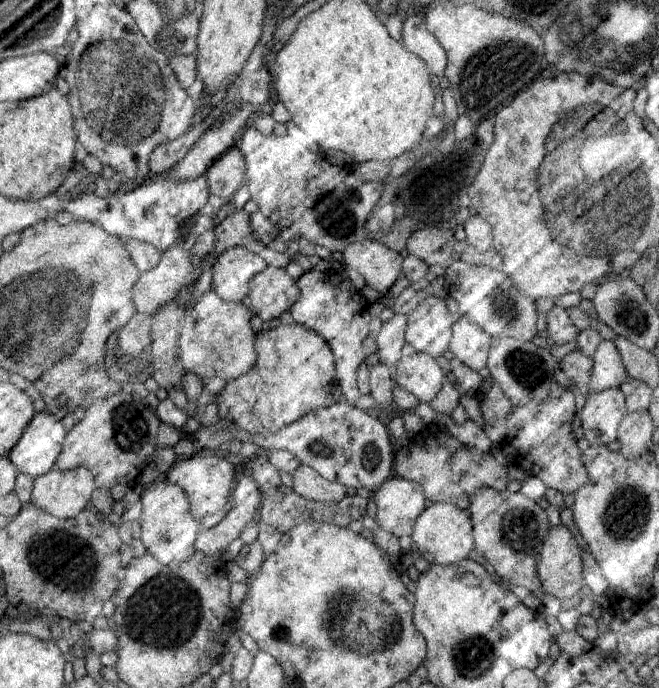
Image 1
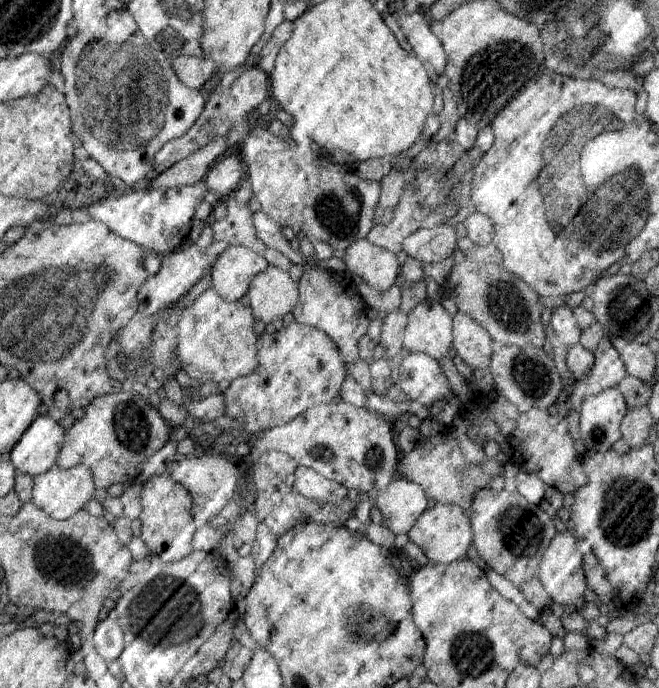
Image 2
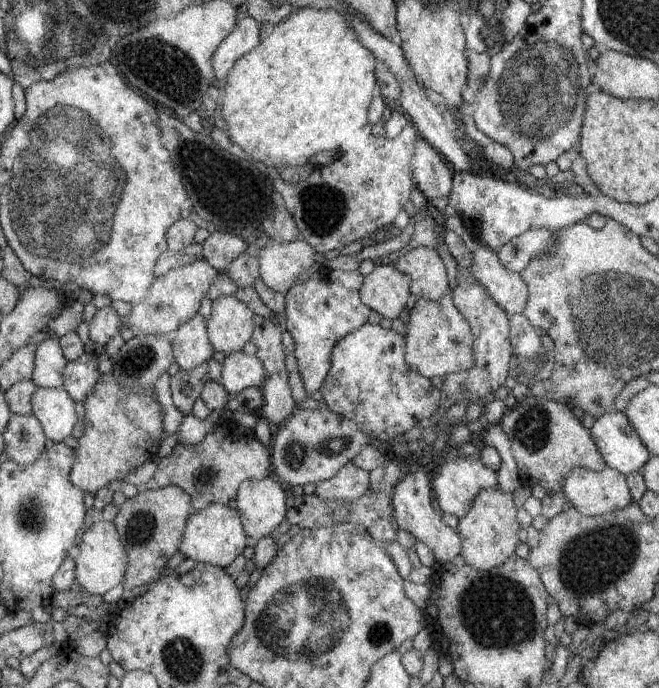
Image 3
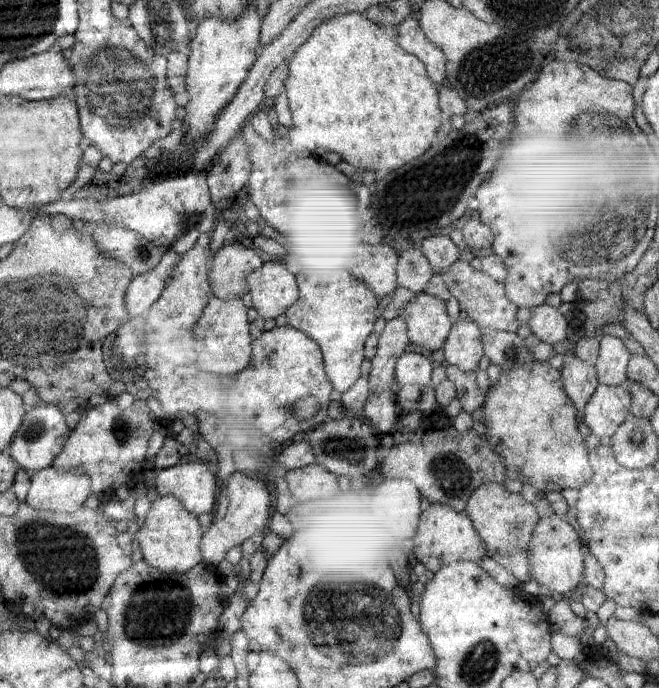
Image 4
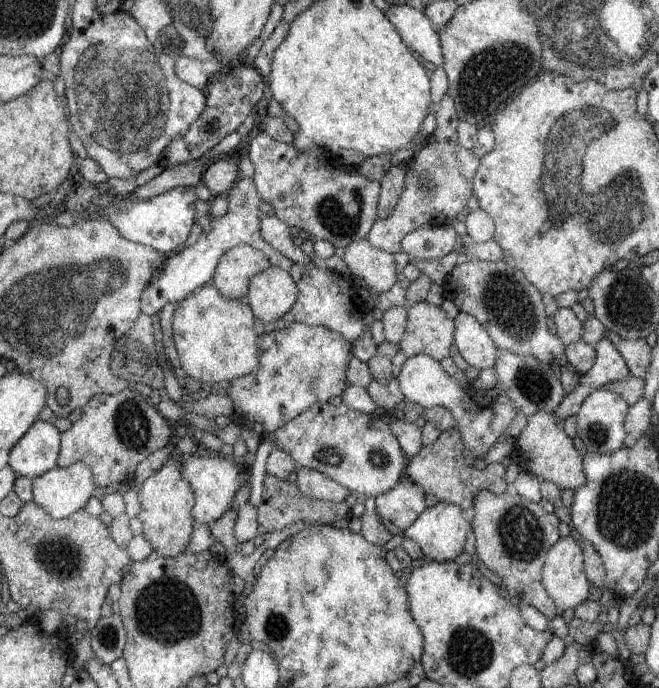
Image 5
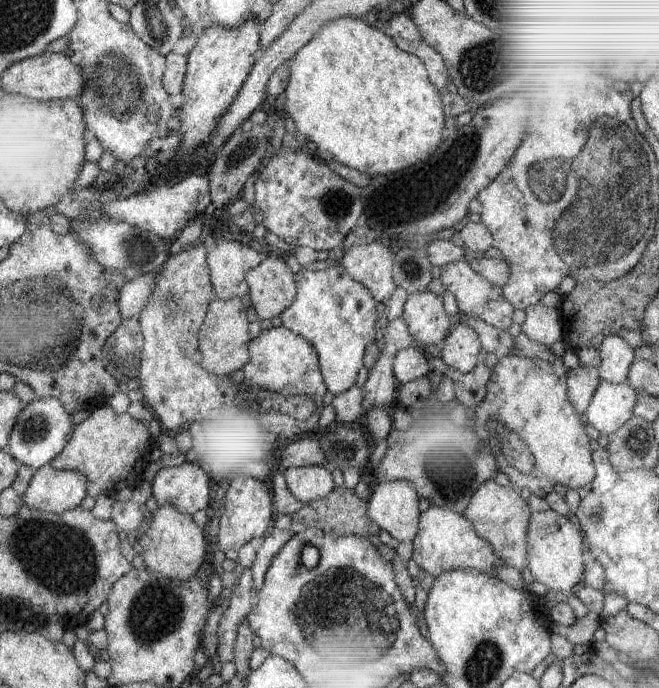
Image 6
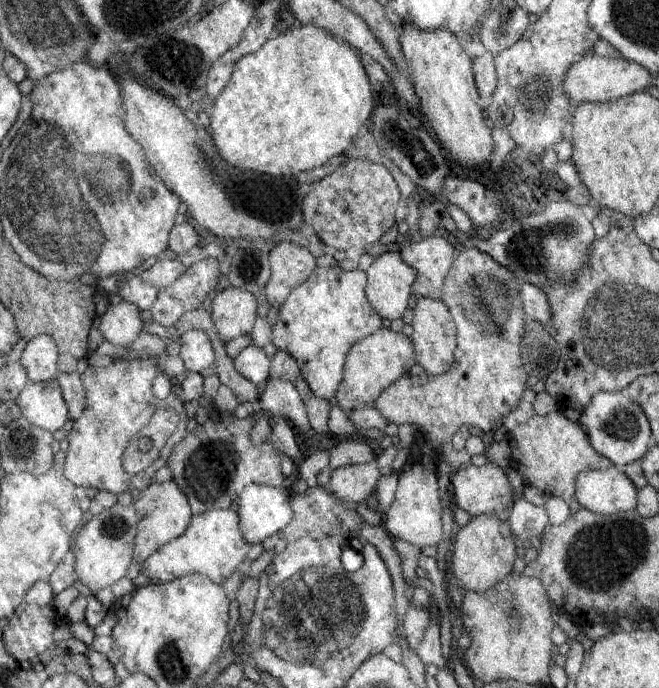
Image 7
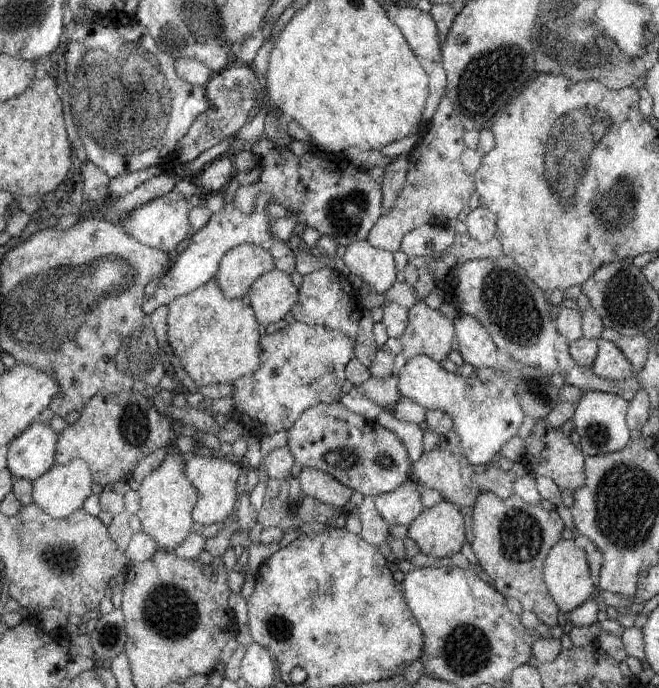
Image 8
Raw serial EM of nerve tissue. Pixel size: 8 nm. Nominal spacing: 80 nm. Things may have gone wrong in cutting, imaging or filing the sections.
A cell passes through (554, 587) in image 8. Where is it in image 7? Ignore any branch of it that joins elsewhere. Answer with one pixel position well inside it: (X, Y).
(103, 552)

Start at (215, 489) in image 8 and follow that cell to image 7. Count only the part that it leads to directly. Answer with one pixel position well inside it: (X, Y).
(485, 490)

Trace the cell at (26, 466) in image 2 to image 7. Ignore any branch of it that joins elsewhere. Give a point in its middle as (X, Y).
(614, 427)

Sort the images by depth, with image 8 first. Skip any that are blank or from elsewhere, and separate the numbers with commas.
8, 5, 2, 1, 3, 4, 6, 7

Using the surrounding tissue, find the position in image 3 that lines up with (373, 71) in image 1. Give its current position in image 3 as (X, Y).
(285, 71)

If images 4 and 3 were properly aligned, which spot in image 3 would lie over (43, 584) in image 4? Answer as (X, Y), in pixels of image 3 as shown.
(615, 584)

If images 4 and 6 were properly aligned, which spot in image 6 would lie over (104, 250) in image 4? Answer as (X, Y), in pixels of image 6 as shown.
(104, 250)

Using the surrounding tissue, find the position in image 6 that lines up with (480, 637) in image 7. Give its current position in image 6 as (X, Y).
(178, 637)

